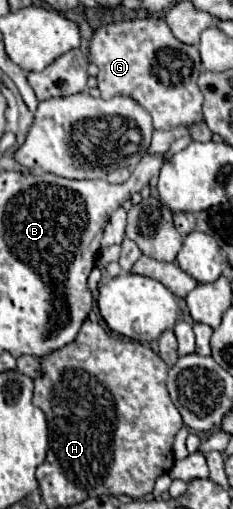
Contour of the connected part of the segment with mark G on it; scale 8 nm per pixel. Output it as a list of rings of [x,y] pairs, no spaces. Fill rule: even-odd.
[[[143,18],[131,22],[115,22],[95,30],[91,38],[91,62],[99,68],[97,82],[101,98],[119,94],[131,96],[147,108],[157,130],[171,130],[181,124],[197,124],[191,128],[191,138],[209,142],[211,130],[203,124],[201,104],[203,94],[197,86],[201,72],[199,50],[189,44],[179,44],[163,18]]]

